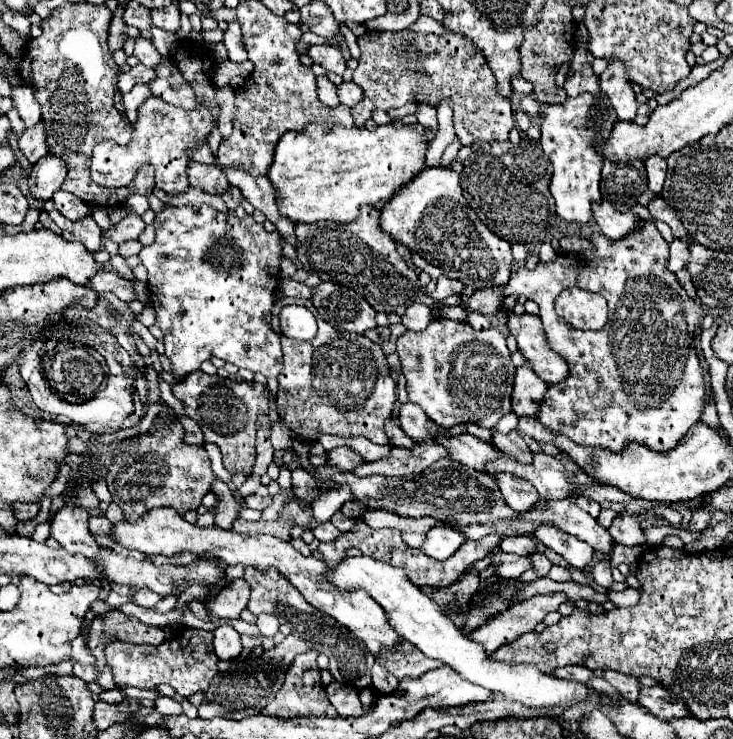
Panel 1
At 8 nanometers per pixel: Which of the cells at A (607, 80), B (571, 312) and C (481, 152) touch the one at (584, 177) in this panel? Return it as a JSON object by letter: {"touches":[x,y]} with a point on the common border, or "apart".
{"A":{"touches":[610,105]},"B":"apart","C":{"touches":[550,179]}}

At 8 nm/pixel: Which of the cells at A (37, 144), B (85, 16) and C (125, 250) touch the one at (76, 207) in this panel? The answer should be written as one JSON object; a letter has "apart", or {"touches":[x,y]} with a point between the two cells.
{"A":"apart","B":{"touches":[77,197]},"C":"apart"}

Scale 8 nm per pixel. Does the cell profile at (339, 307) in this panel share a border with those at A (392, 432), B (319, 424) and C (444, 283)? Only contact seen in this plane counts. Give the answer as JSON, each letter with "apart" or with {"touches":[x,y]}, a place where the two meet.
{"A":"apart","B":{"touches":[337,328]},"C":"apart"}

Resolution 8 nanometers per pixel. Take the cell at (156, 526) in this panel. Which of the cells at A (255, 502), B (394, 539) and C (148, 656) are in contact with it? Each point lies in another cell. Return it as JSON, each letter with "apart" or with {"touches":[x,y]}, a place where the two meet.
{"A":"apart","B":{"touches":[326,564]},"C":"apart"}

